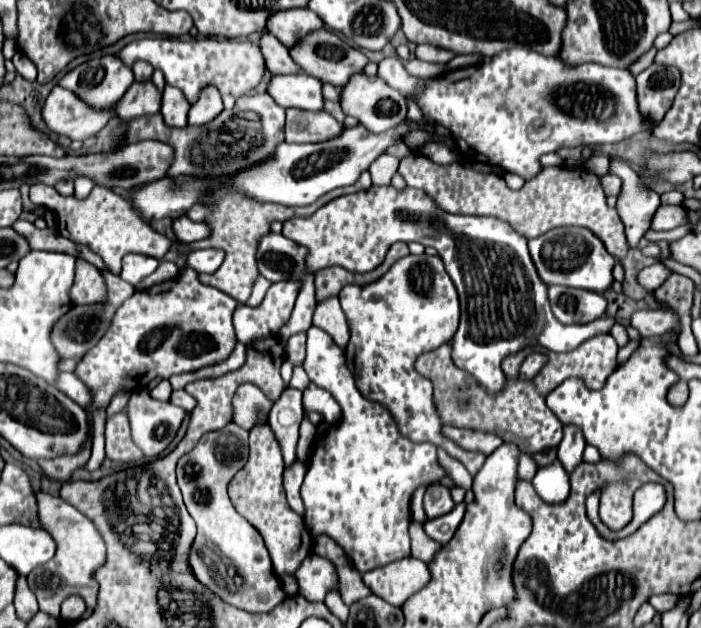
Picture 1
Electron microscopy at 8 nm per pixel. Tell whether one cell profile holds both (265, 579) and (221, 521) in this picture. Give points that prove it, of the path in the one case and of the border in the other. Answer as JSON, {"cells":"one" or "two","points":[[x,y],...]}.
{"cells":"one","points":[[239,557]]}

